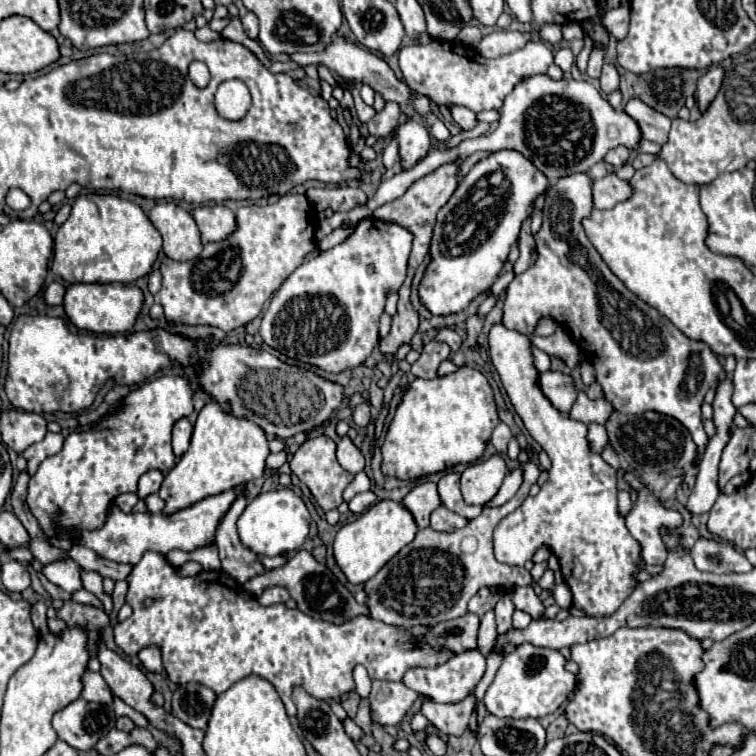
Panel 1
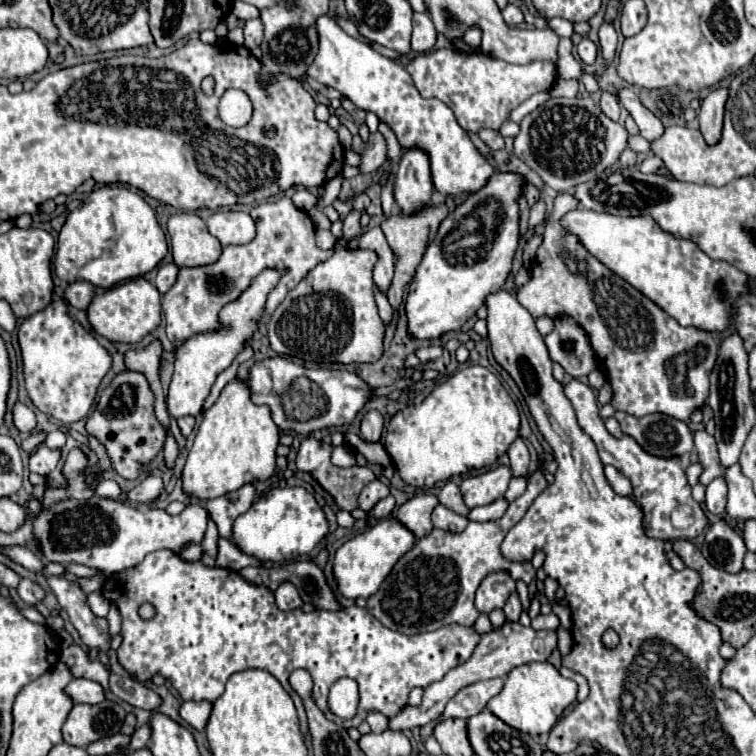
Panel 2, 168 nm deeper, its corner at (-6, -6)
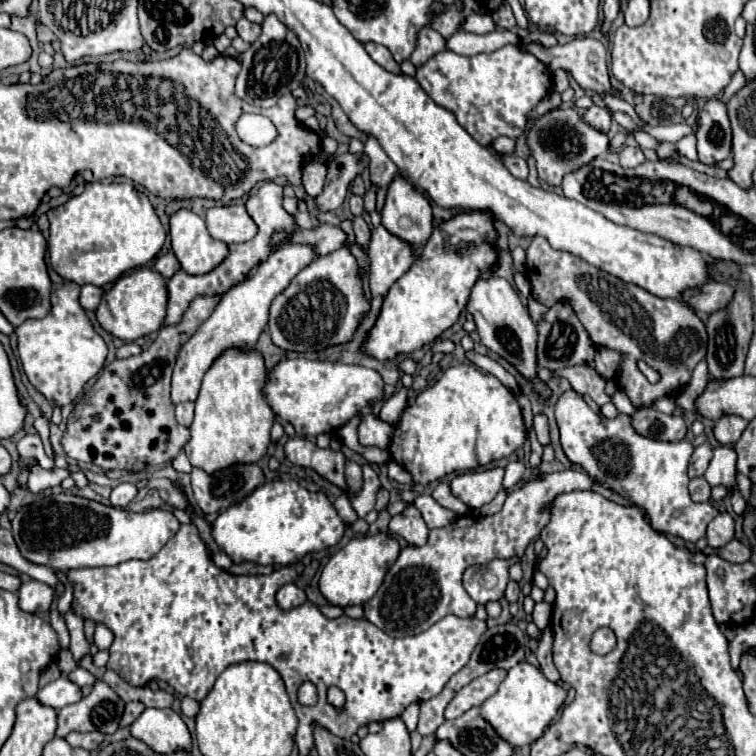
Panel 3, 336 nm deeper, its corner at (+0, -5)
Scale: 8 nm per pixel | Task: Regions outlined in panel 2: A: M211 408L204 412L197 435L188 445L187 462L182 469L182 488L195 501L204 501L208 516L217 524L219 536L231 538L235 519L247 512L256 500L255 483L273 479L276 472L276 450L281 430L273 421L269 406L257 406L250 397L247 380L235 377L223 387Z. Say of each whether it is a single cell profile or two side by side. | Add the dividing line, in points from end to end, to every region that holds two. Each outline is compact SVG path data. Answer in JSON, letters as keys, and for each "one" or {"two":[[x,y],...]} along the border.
{"A":{"two":[[254,484],[252,482],[243,484],[239,488],[208,498],[204,502]]}}

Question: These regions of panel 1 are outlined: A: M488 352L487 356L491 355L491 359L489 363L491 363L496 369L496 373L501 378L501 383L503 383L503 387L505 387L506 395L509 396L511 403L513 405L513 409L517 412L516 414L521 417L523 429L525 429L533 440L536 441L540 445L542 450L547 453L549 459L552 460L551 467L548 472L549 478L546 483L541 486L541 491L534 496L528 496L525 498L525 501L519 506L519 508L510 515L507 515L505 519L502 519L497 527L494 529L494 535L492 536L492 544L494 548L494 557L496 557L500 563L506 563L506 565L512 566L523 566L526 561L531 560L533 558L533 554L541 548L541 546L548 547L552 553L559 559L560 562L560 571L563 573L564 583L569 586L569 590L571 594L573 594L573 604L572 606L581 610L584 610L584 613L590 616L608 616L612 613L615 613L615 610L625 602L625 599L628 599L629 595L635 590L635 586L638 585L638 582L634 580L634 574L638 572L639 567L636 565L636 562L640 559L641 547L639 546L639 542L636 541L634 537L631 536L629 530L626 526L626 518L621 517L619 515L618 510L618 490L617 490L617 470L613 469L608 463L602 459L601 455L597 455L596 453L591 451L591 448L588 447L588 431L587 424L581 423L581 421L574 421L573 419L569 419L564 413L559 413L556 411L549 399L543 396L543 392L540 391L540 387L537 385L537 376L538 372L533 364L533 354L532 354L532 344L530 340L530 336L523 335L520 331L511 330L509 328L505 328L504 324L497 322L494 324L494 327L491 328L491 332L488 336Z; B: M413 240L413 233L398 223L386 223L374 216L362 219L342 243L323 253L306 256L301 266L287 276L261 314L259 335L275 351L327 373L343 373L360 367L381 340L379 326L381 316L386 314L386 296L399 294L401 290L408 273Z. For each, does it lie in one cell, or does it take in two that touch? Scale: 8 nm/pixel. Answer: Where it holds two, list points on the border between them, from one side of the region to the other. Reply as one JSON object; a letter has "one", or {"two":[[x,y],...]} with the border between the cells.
{"A":"one","B":"one"}

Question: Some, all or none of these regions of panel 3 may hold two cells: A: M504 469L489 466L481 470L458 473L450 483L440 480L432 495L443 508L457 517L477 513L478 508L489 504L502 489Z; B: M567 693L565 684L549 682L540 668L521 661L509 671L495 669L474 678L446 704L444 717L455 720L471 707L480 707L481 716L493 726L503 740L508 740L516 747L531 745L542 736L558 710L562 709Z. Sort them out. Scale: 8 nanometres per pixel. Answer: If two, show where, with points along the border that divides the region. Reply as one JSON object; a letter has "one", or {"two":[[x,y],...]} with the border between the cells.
{"A":{"two":[[450,483],[450,491],[471,511]]},"B":{"two":[[507,671],[496,691],[479,706]]}}

